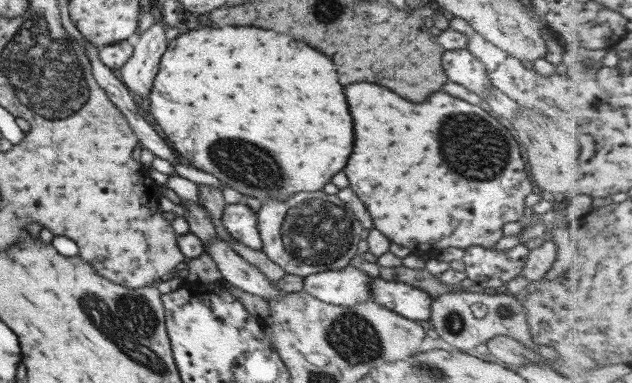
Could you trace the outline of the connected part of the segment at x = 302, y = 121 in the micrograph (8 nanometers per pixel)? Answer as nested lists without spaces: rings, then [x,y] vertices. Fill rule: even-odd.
[[[204,27],[204,29],[192,29],[176,37],[168,45],[168,51],[162,55],[160,71],[154,77],[149,100],[150,113],[156,117],[158,125],[166,133],[173,149],[176,149],[184,159],[188,159],[190,166],[214,175],[222,181],[223,185],[244,196],[252,196],[263,202],[268,198],[287,201],[296,193],[322,191],[326,183],[330,183],[332,175],[344,169],[348,155],[352,153],[352,143],[354,143],[352,117],[348,111],[348,103],[344,99],[344,87],[338,83],[334,61],[328,55],[306,45],[304,41],[290,39],[288,35],[280,35],[276,31],[268,31],[260,27],[220,27],[220,29]]]

